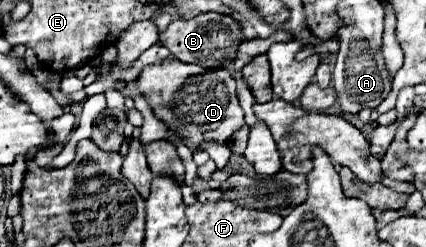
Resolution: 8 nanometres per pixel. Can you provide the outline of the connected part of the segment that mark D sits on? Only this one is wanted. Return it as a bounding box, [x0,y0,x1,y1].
[134,58,244,144]

